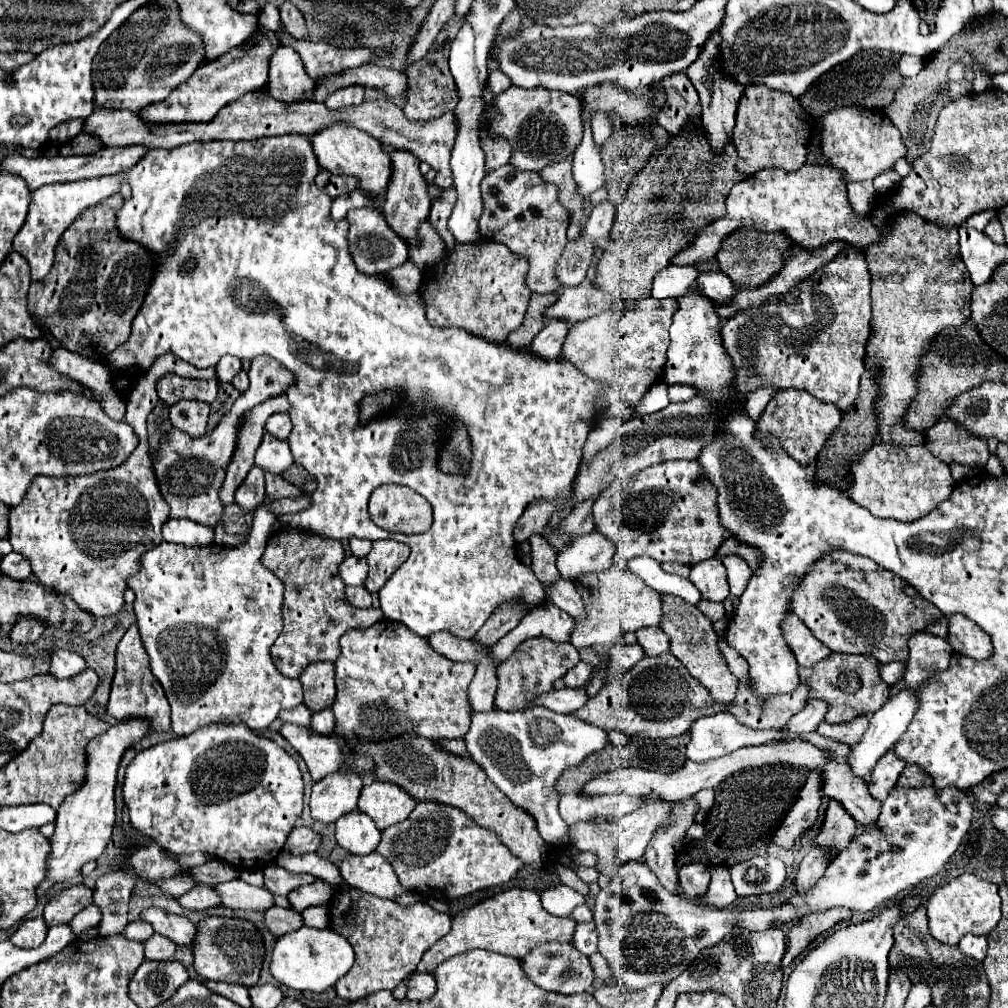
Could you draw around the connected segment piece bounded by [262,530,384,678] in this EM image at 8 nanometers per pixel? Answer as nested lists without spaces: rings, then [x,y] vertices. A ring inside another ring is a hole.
[[[294,530],[278,532],[268,542],[262,564],[284,584],[284,628],[272,644],[272,662],[280,674],[298,678],[300,672],[312,662],[334,662],[338,658],[338,638],[346,630],[366,630],[384,618],[382,610],[362,610],[348,602],[344,594],[344,582],[338,574],[338,566],[342,564],[342,560],[344,548],[340,542],[326,542],[324,538],[312,538],[310,534]]]

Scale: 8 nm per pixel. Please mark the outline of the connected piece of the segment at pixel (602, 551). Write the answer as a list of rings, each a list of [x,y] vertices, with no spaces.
[[[592,530],[590,534],[576,536],[572,542],[568,542],[558,552],[556,566],[564,578],[572,580],[574,574],[606,570],[606,566],[612,564],[612,556],[614,544],[598,530]]]

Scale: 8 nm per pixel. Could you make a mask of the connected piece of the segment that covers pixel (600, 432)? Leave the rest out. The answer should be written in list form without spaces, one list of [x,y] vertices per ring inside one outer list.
[[[614,418],[612,420],[604,420],[598,426],[594,426],[590,436],[588,436],[588,440],[586,440],[586,444],[584,444],[582,460],[586,464],[590,464],[592,458],[596,458],[596,454],[600,454],[616,438],[620,426],[622,426],[622,420],[618,420],[618,418],[616,420]]]

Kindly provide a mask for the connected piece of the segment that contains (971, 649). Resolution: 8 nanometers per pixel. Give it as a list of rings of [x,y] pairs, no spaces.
[[[964,614],[948,616],[948,644],[954,652],[970,658],[988,658],[992,654],[990,636]]]

